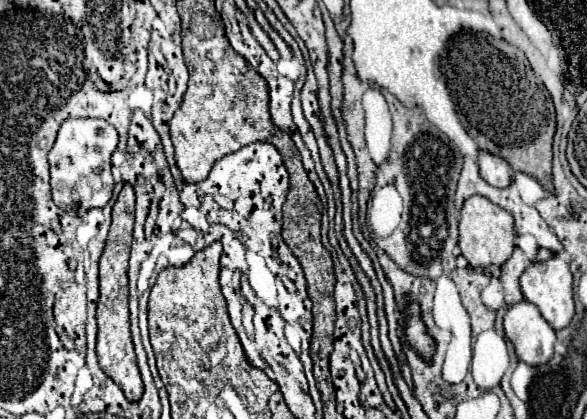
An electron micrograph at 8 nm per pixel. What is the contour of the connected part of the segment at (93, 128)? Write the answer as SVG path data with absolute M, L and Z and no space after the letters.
M78 118L64 120L54 148L48 154L50 186L54 204L72 216L84 216L90 208L104 208L112 196L114 178L110 172L110 156L116 150L118 132L106 120Z

